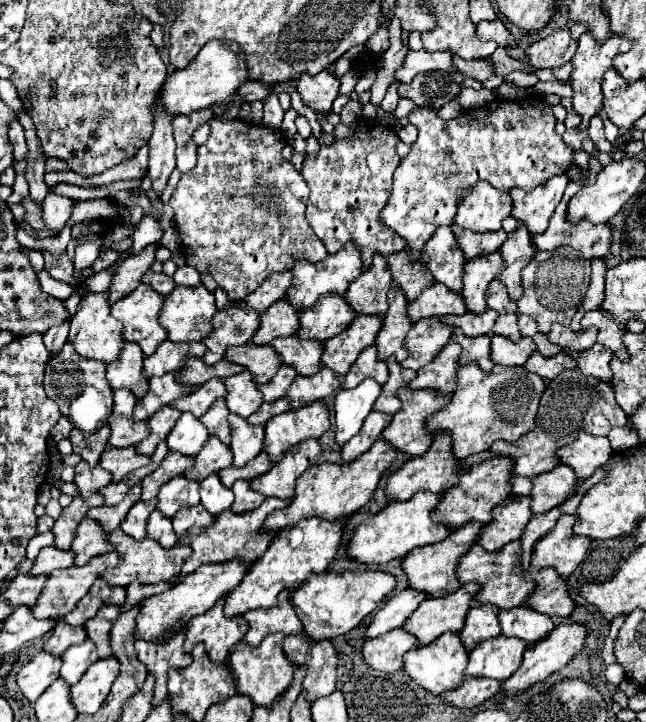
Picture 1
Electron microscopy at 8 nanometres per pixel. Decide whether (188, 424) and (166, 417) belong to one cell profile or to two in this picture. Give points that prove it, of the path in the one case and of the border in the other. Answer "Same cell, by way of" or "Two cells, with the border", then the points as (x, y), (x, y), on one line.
Two cells, with the border (166, 441), (167, 436), (171, 433), (171, 430), (173, 430), (174, 425), (177, 423), (177, 420), (179, 419), (179, 416), (181, 416), (182, 413)

